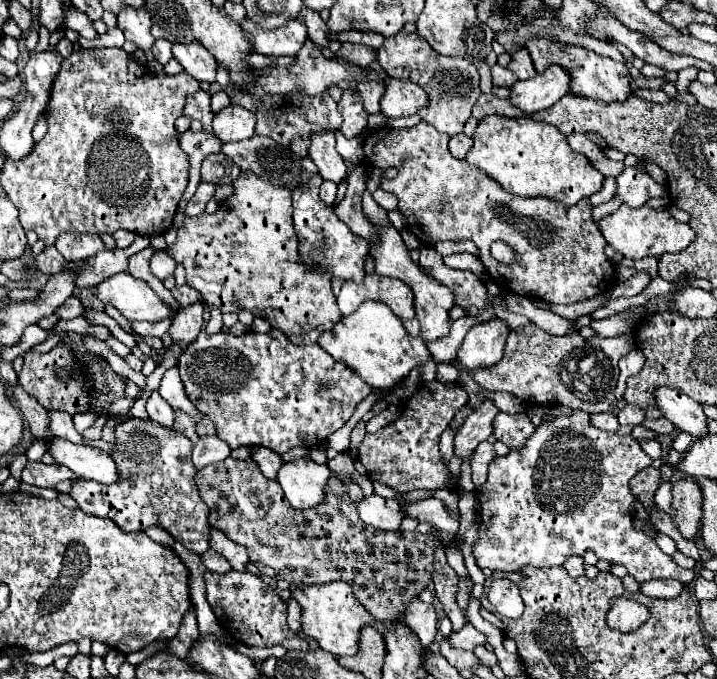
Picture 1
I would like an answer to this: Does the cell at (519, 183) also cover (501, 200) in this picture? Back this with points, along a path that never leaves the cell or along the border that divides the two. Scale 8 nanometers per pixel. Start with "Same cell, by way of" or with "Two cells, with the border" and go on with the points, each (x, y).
Two cells, with the border (478, 168), (485, 171), (490, 177), (493, 177), (508, 193), (516, 194), (518, 197), (551, 197), (556, 199)

